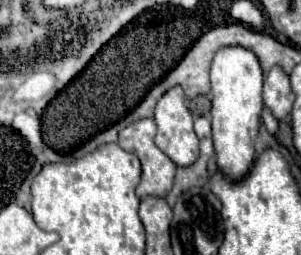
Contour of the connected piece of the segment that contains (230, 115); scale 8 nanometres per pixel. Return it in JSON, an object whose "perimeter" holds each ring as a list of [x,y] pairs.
{"perimeter":[[[222,46],[212,60],[212,140],[216,148],[218,166],[230,178],[242,178],[250,170],[256,156],[256,134],[264,108],[262,78],[264,76],[258,56],[244,46]]]}

